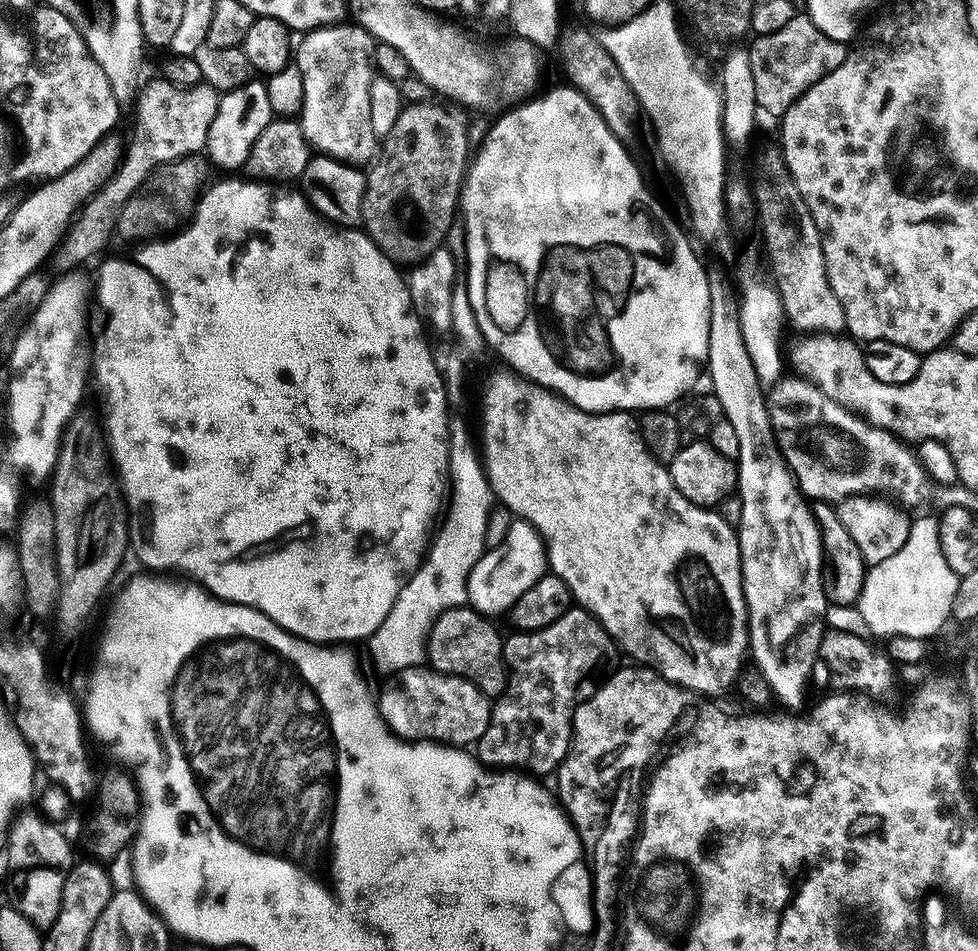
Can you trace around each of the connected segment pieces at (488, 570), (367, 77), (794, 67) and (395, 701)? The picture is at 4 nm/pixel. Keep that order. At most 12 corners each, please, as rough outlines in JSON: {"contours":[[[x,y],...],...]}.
{"contours":[[[516,518],[467,569],[467,603],[496,618],[546,574],[539,534]],[[355,22],[294,48],[298,123],[319,155],[367,165],[372,36]],[[806,14],[747,49],[773,118],[838,70],[848,48]],[[428,666],[378,692],[380,717],[407,740],[472,746],[493,701]]]}

